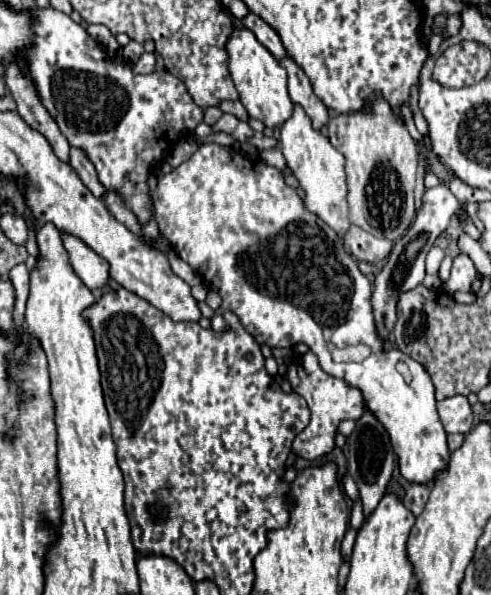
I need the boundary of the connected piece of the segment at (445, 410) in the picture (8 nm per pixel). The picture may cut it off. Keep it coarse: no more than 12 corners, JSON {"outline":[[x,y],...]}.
{"outline":[[466,396],[438,402],[446,432],[470,432],[474,418]]}

